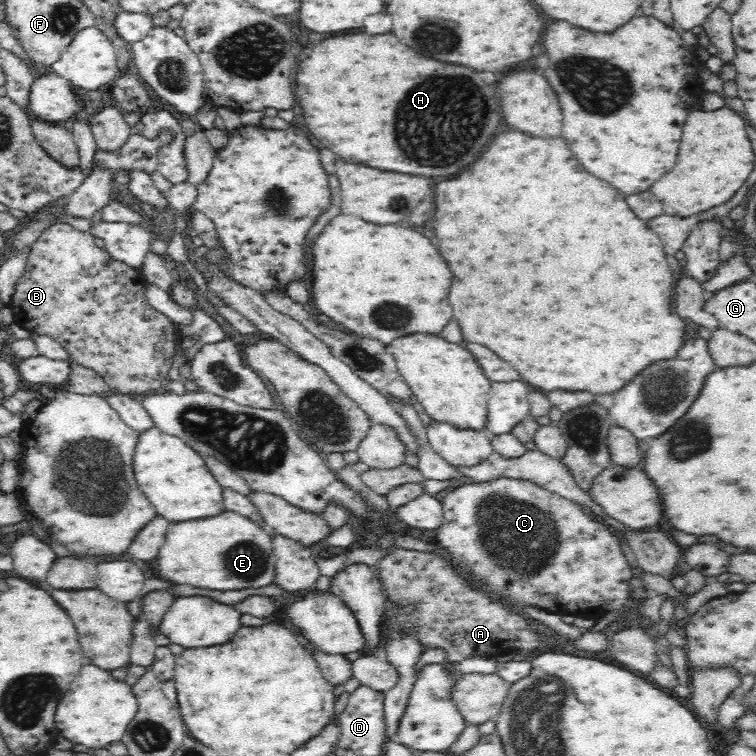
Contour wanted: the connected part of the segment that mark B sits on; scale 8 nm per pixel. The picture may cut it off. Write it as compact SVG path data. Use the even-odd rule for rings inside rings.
M58 221L44 230L36 243L30 246L24 272L14 286L8 306L17 325L28 332L58 340L70 352L72 363L96 371L112 388L125 395L140 397L148 390L160 390L166 385L167 378L174 374L172 359L178 332L174 330L171 320L152 308L144 297L148 283L141 271L116 260L106 266L109 258L104 247L96 246L93 235Z

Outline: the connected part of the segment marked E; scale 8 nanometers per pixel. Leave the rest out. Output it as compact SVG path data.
M224 512L206 520L174 522L168 527L164 546L156 556L158 572L178 584L206 590L264 588L276 583L271 536L248 518Z

